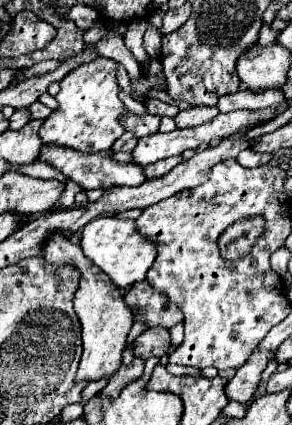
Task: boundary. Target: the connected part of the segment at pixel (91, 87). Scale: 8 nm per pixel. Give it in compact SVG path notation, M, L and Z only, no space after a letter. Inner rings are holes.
M97 58L89 64L75 68L61 80L61 90L55 96L59 102L57 110L43 122L39 136L43 144L73 148L85 154L109 152L113 142L125 132L119 122L121 112L125 112L125 104L119 100L119 84L117 84L117 62L109 58Z

